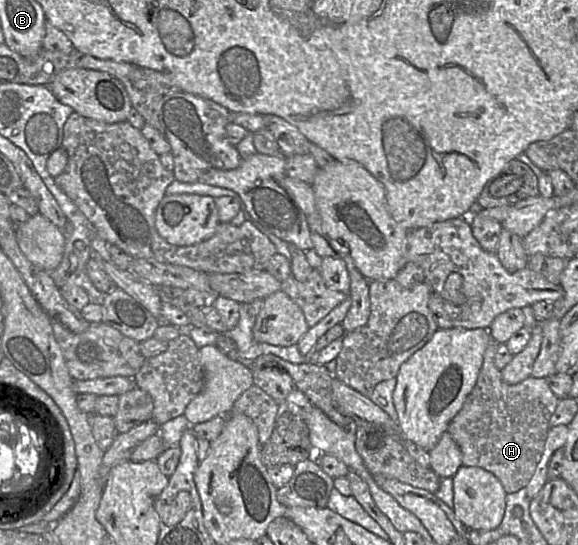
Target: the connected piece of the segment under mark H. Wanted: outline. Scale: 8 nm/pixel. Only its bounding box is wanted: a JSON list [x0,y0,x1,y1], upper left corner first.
[446,342,560,493]

